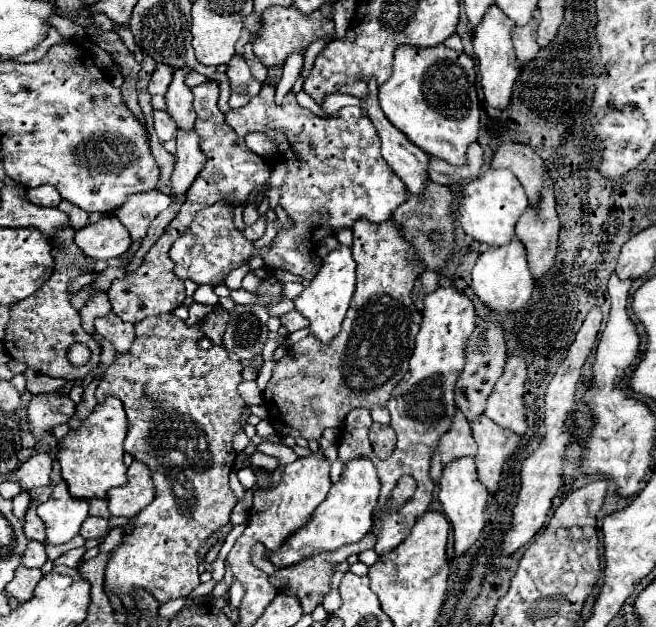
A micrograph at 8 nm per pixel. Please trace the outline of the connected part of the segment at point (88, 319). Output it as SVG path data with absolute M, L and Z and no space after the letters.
M97 294L95 298L91 298L85 308L79 312L81 314L81 324L83 324L83 330L89 332L89 334L95 334L95 318L99 316L105 316L111 312L111 304L107 300L107 294Z

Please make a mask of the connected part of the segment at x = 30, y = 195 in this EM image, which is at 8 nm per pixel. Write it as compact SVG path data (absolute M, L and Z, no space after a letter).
M45 184L45 186L37 186L37 188L27 190L27 200L37 204L37 206L51 206L51 208L55 208L61 202L61 194L57 194L57 188Z

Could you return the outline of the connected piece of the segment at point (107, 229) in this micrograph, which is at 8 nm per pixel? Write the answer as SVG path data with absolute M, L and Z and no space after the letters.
M107 216L95 224L77 230L75 244L83 254L95 260L109 260L121 256L131 246L131 238L125 226L121 226L115 216Z

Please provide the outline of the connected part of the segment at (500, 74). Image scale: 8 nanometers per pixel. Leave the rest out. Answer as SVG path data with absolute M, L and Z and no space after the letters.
M491 6L489 12L485 14L485 20L475 28L473 32L473 48L479 60L479 72L481 72L481 86L485 94L485 102L493 108L509 108L511 96L513 96L513 86L519 76L517 64L515 64L515 50L513 50L513 40L511 40L511 28L513 22L497 10L497 6Z

